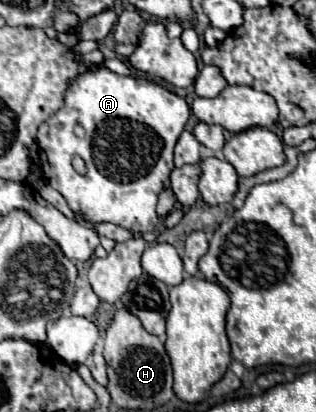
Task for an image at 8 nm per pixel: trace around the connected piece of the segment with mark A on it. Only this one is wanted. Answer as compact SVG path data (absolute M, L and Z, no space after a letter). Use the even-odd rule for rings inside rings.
M97 68L93 72L81 74L73 86L67 90L63 108L49 120L39 126L37 144L39 144L39 162L43 178L61 192L67 200L69 208L99 224L99 222L113 222L133 232L151 232L155 230L157 214L155 206L159 194L165 186L169 186L169 174L175 168L173 164L173 148L189 120L189 106L185 98L169 92L157 82L147 78L133 78L133 76L119 76L107 68ZM81 156L85 162L87 172L81 176L73 168L73 158Z

